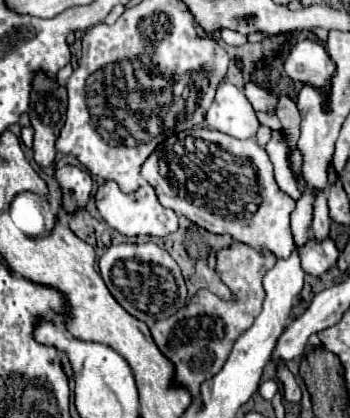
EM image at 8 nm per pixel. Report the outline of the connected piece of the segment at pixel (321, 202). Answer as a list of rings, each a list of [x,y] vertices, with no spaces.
[[[321,191],[315,195],[317,199],[315,199],[315,217],[313,217],[313,237],[317,241],[323,241],[329,237],[329,225],[331,225],[329,209],[327,209],[327,195]]]

